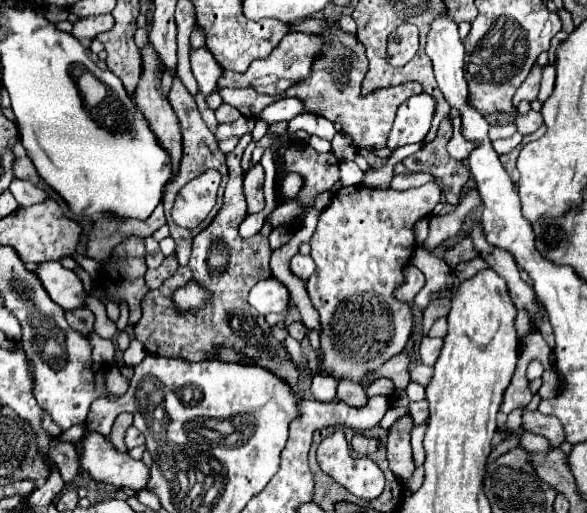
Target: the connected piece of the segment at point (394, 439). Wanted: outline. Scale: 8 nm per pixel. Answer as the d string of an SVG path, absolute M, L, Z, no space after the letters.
M410 414L398 418L398 422L392 426L388 442L386 442L390 470L404 482L414 472L414 460L412 460L412 448L410 448L410 432L408 432L410 428L412 428L412 416Z

